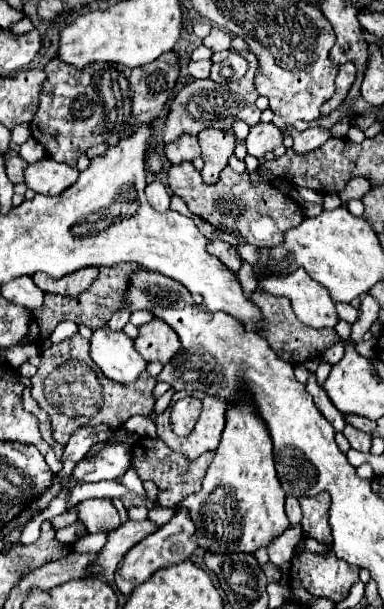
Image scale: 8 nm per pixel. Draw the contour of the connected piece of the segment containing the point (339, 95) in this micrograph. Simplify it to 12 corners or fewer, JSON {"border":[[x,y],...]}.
{"border":[[341,66],[335,78],[333,98],[321,106],[329,116],[345,100],[353,80],[355,66]]}

